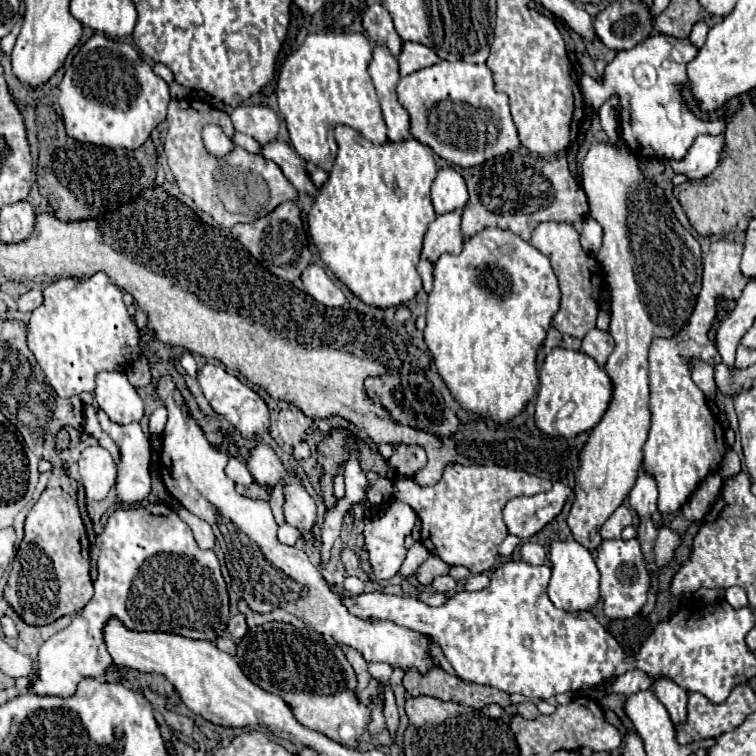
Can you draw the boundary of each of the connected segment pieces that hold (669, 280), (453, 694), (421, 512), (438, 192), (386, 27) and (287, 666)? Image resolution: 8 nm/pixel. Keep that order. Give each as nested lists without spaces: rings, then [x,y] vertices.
[[[596,142],[590,146],[584,162],[582,162],[582,188],[588,196],[590,212],[604,230],[604,242],[596,256],[600,262],[606,282],[612,294],[612,322],[610,332],[614,332],[614,352],[606,362],[606,372],[614,382],[614,394],[606,414],[600,424],[592,428],[592,434],[580,452],[580,470],[576,476],[576,500],[572,504],[568,516],[568,528],[576,542],[580,542],[586,550],[594,552],[602,538],[600,528],[612,516],[612,512],[622,504],[628,496],[640,468],[642,468],[642,446],[648,438],[650,430],[650,392],[648,392],[648,348],[652,338],[656,336],[674,336],[686,322],[694,310],[696,296],[702,284],[702,260],[700,260],[700,244],[698,240],[682,228],[666,194],[654,182],[650,182],[640,166],[638,158],[630,154],[624,146],[614,146],[606,142]]]
[[[434,664],[426,672],[418,672],[416,668],[410,668],[404,676],[404,688],[410,696],[428,694],[440,700],[450,700],[464,706],[472,706],[476,710],[484,708],[486,704],[500,704],[502,708],[508,708],[512,704],[510,694],[500,692],[496,688],[462,682],[460,678],[448,674],[438,664]]]
[[[448,464],[442,480],[430,488],[420,488],[410,478],[394,484],[394,496],[404,500],[422,518],[422,544],[450,566],[464,566],[472,574],[482,574],[496,564],[498,544],[508,536],[502,522],[502,508],[510,498],[548,492],[550,480],[538,478],[524,470],[504,466],[460,466]]]
[[[452,166],[440,168],[438,176],[432,184],[434,210],[438,214],[444,214],[444,212],[464,208],[466,202],[468,202],[468,190],[466,190],[462,174]]]
[[[380,4],[368,6],[366,12],[364,12],[362,24],[364,24],[372,42],[388,46],[394,56],[398,56],[402,52],[402,40],[396,32],[396,28],[392,24],[392,18],[390,18],[386,8],[382,8]]]
[[[268,622],[256,628],[250,628],[248,634],[238,642],[238,654],[236,654],[242,670],[250,680],[254,680],[260,688],[278,694],[294,712],[296,720],[308,728],[316,728],[324,732],[328,738],[340,742],[340,744],[356,744],[360,736],[366,732],[370,722],[370,706],[364,706],[356,696],[356,672],[352,664],[348,662],[344,650],[338,644],[328,644],[320,634],[310,632],[308,628],[294,628],[292,624],[280,624],[280,622]]]

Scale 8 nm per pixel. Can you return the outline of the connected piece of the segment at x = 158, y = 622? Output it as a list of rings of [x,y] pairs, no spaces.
[[[166,504],[124,506],[110,514],[102,534],[96,538],[100,548],[98,578],[94,580],[94,596],[72,620],[72,624],[50,640],[46,640],[38,654],[38,682],[32,682],[36,694],[46,696],[72,696],[82,678],[104,676],[112,666],[104,642],[104,626],[110,618],[118,618],[128,630],[134,632],[170,632],[192,640],[214,640],[224,634],[230,616],[230,596],[220,572],[218,558],[212,550],[198,548],[192,530],[178,514]]]

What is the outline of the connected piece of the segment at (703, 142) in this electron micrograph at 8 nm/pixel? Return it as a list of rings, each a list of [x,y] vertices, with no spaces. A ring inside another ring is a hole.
[[[700,134],[688,154],[682,160],[670,160],[670,166],[678,174],[686,174],[692,180],[700,180],[716,170],[724,148],[724,134]]]

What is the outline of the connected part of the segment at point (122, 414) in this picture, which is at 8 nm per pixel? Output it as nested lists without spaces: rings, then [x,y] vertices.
[[[100,372],[96,374],[94,398],[98,406],[118,424],[128,424],[144,416],[142,398],[128,382],[126,372]]]

